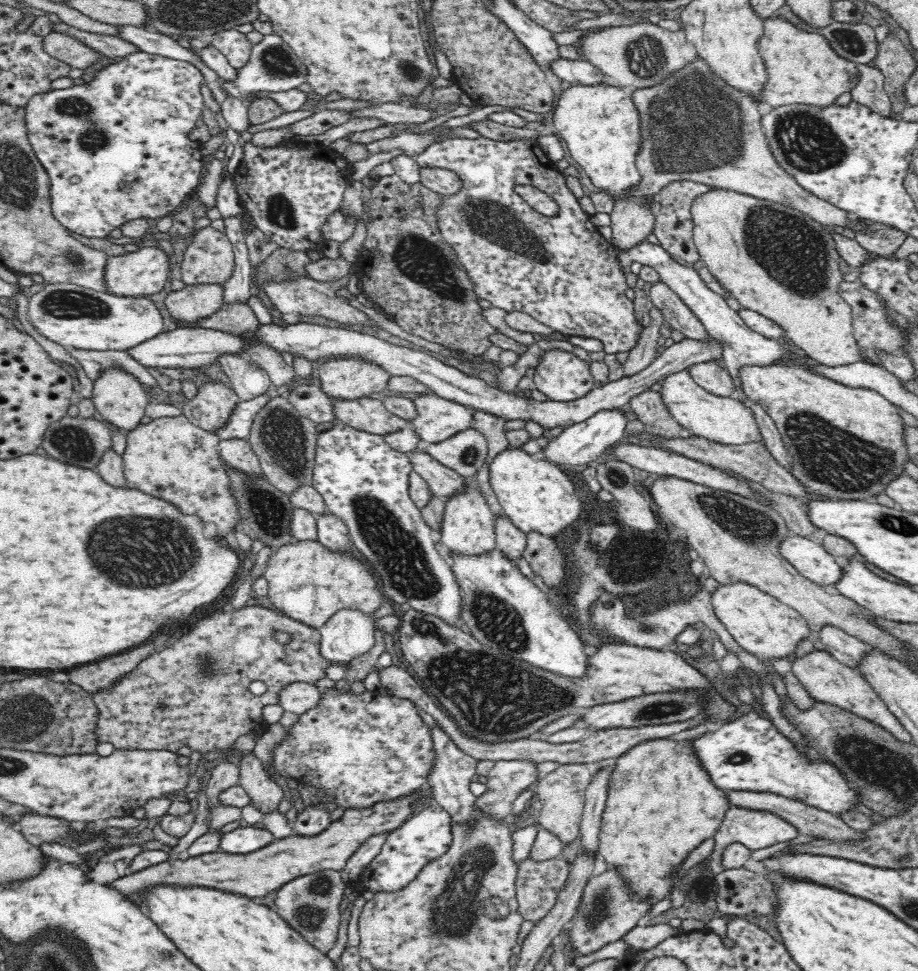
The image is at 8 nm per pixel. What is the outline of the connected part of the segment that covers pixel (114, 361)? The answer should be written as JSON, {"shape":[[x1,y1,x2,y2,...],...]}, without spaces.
{"shape":[[66,349,68,354,80,362,80,366,83,366,85,373,90,380,94,381,98,378,98,374,104,370,104,368,110,368,110,366,119,366,133,374,143,384,147,386,159,386,156,379,148,372,142,363,136,360,128,351,117,350,86,350,86,349]]}

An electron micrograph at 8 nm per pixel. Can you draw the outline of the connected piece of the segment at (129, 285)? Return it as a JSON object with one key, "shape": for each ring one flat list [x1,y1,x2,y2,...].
{"shape":[[139,246,136,251,124,252,109,257,105,268,108,291,118,297,151,297,160,293,166,285,170,272,170,257,173,255,158,246]]}

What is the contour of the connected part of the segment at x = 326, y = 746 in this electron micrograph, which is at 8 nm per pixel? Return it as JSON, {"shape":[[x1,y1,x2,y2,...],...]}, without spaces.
{"shape":[[326,689,318,706,299,715,298,723,290,727,290,736,274,750,274,770,282,776,292,776,302,784,310,784,317,790,324,788,336,796,337,806,346,808,370,808,384,800,396,800,427,784,433,768,434,741,430,728,418,715,417,706,408,699,395,697,382,690,363,694,336,692]]}

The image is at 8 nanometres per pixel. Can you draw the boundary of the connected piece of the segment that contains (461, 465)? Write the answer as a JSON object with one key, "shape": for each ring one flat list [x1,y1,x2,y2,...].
{"shape":[[472,426,442,442,420,441,417,447,463,477,474,477,489,453,486,437]]}

